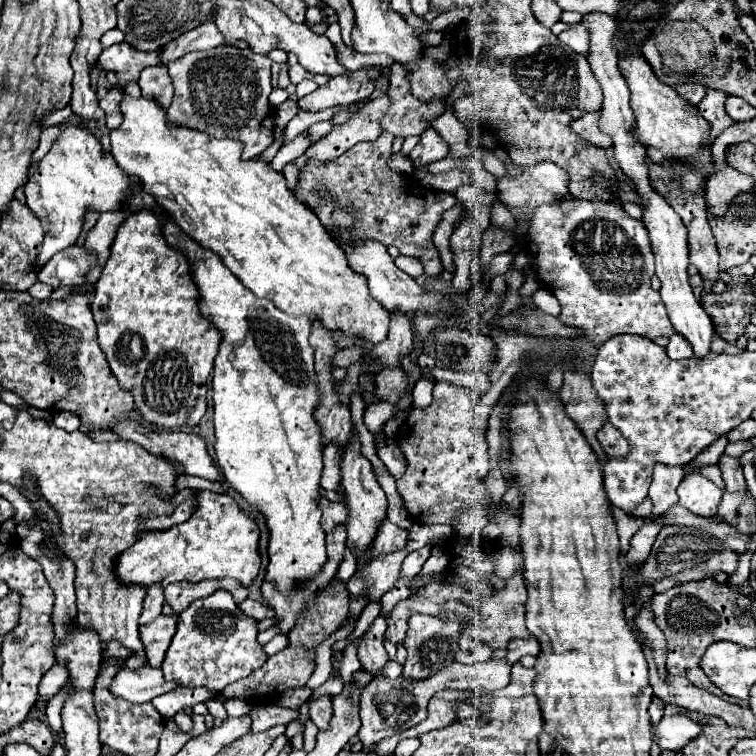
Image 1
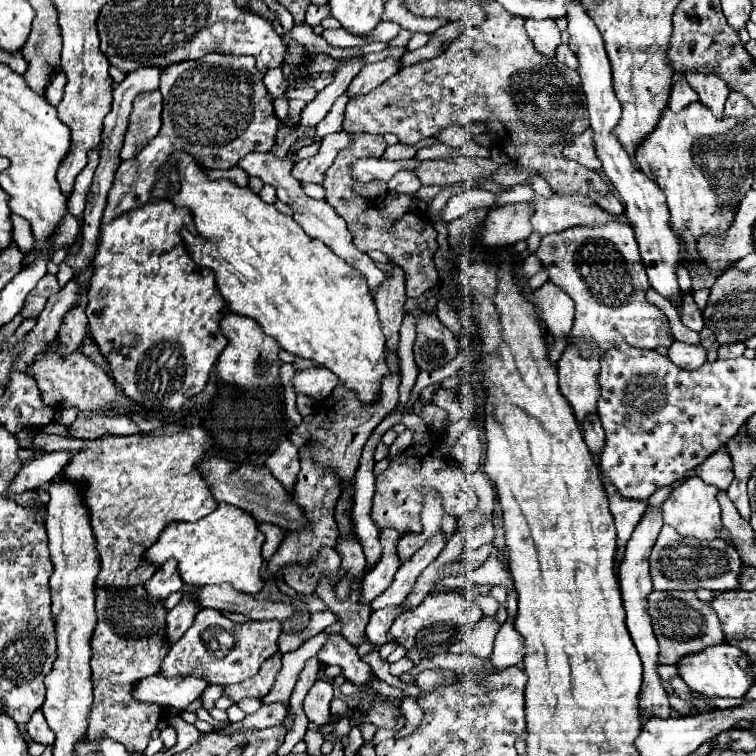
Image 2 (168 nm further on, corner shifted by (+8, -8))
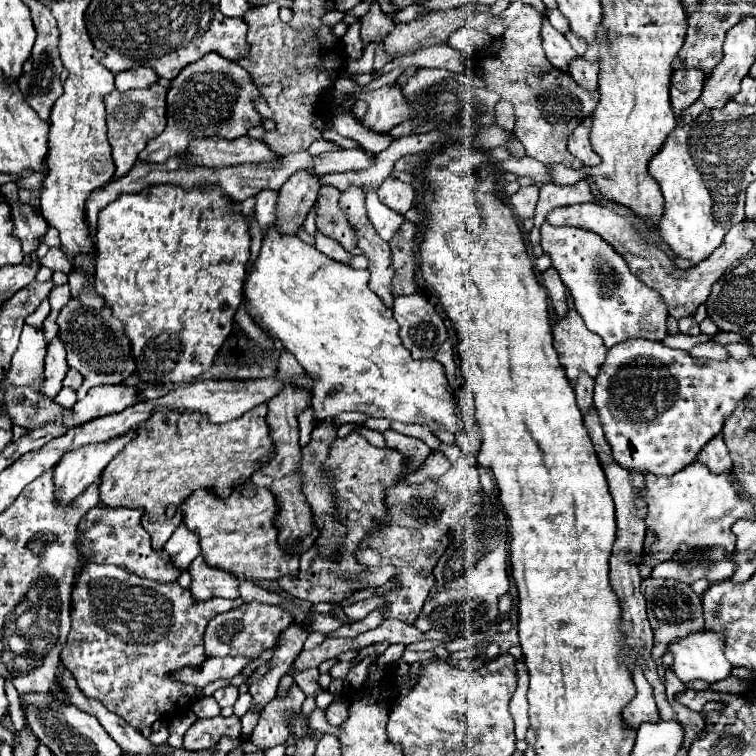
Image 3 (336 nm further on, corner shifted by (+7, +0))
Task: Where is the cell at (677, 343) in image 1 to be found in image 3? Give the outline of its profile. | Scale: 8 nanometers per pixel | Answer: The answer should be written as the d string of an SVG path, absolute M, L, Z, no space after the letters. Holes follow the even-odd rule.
M714 342L698 344L698 346L690 348L688 354L694 356L694 358L712 358L712 360L726 360L726 358L728 358L726 348L720 346L720 344L714 344Z

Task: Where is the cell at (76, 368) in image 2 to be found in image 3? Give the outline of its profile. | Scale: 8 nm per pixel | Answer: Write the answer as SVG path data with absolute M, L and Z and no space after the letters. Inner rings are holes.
M70 368L68 374L66 374L66 378L62 380L62 384L64 384L66 388L70 388L70 390L78 390L78 388L82 386L82 374L80 374L80 372L74 372L74 370Z

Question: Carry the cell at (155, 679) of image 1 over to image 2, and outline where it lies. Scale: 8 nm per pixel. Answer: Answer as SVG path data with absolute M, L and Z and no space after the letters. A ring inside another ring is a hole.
M155 674L141 680L141 684L137 684L137 688L133 690L133 696L137 696L137 700L141 702L155 702L165 708L185 710L193 700L201 696L201 692L207 686L209 682L197 676L167 678L167 676Z

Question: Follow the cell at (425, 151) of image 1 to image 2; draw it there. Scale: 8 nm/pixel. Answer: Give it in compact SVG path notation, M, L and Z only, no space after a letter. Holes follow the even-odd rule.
M397 172L397 176L393 176L387 182L387 192L391 196L397 196L397 194L413 196L419 188L421 188L421 182L417 180L415 172Z

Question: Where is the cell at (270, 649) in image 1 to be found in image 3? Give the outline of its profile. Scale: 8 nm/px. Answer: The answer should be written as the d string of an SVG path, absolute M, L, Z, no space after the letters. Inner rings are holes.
M254 710L246 712L246 714L242 716L242 736L252 734L252 730L254 730L254 726L256 726L256 724L258 724L258 714L256 714Z

